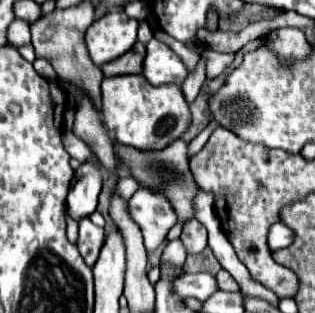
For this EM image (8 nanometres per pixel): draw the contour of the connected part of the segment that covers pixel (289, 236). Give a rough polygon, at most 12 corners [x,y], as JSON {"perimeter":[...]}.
{"perimeter":[[285,223],[269,229],[269,249],[289,247],[295,233]]}

